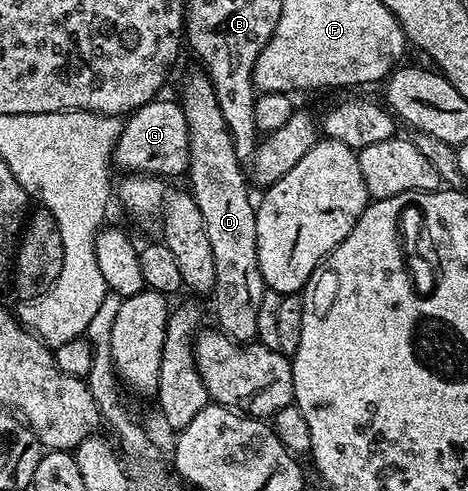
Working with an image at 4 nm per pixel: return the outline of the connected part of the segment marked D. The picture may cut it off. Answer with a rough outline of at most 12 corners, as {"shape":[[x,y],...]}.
{"shape":[[203,67],[180,80],[220,331],[252,342],[256,204]]}

